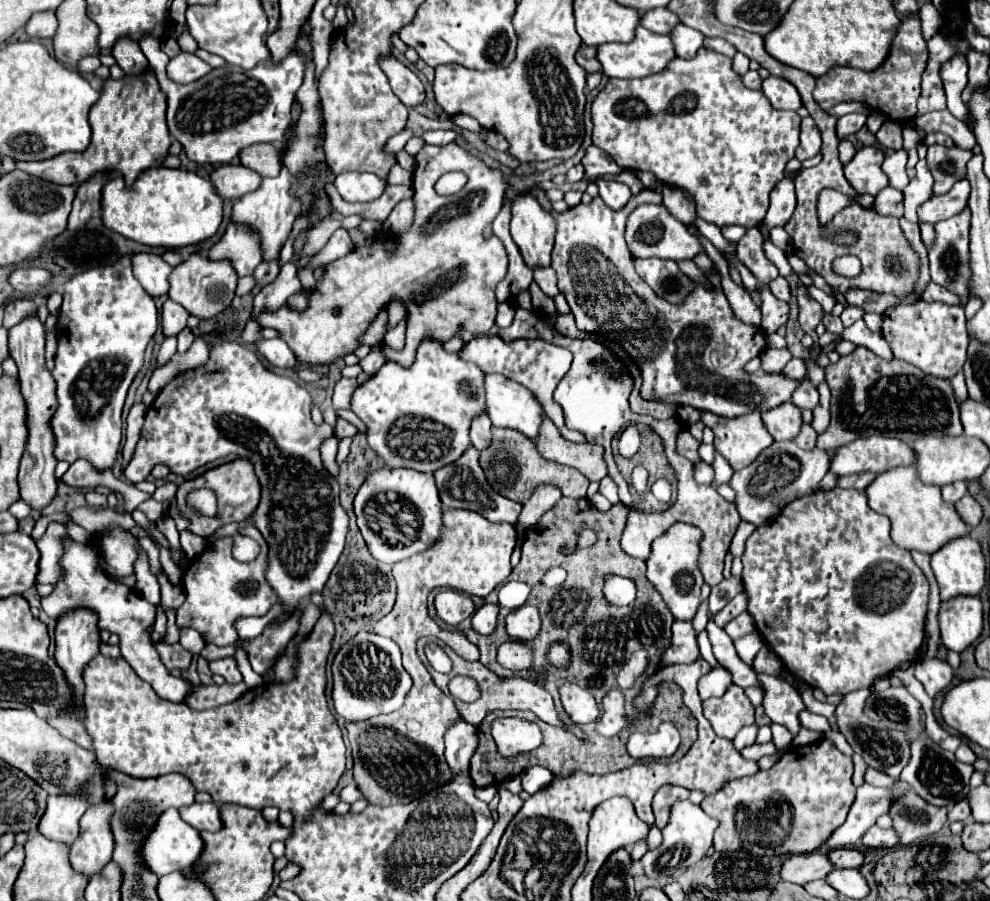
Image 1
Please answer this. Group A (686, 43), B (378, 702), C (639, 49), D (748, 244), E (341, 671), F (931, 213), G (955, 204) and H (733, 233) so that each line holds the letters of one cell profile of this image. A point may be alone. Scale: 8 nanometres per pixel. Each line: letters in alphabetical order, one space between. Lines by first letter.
A
B E
C
D
F G
H

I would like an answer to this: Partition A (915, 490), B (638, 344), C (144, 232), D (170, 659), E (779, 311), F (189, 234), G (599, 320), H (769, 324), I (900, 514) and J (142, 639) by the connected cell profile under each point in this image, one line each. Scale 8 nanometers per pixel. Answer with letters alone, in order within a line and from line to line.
A I
B G
C F
D
E H
J

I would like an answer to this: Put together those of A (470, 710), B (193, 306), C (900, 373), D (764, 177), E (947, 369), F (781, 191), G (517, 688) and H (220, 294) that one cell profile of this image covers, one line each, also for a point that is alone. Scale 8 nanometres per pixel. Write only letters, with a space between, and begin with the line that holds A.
A G
B H
C
D
E
F

